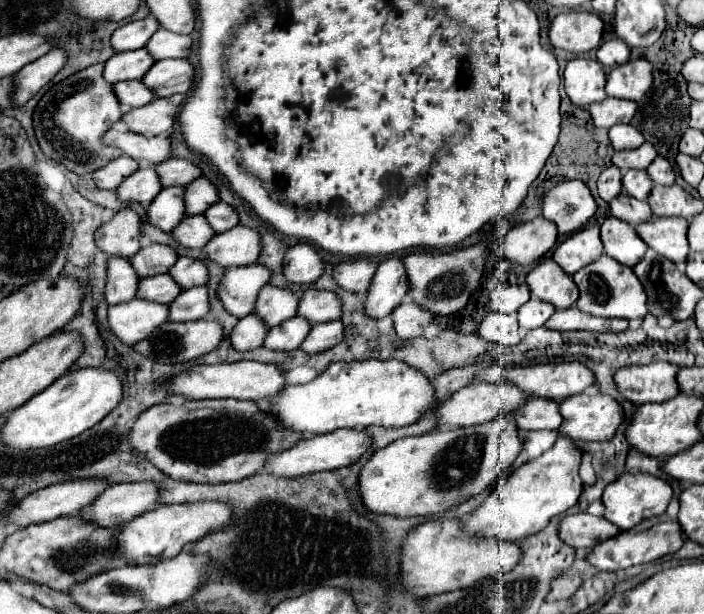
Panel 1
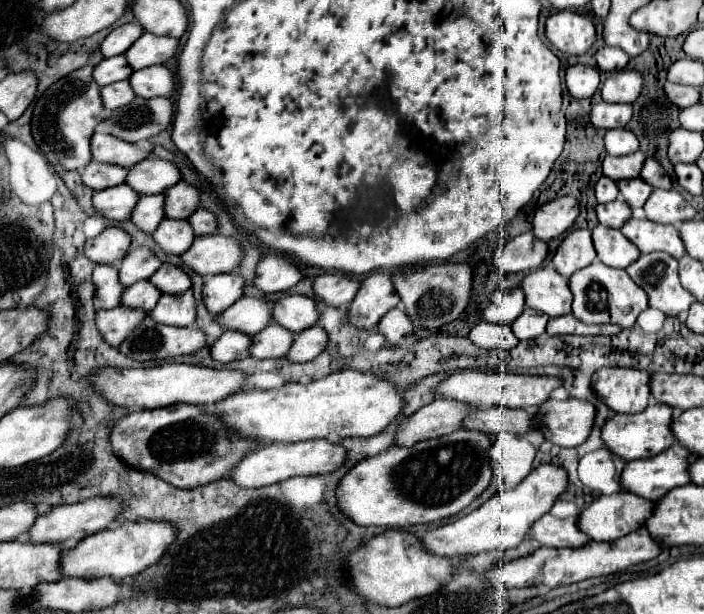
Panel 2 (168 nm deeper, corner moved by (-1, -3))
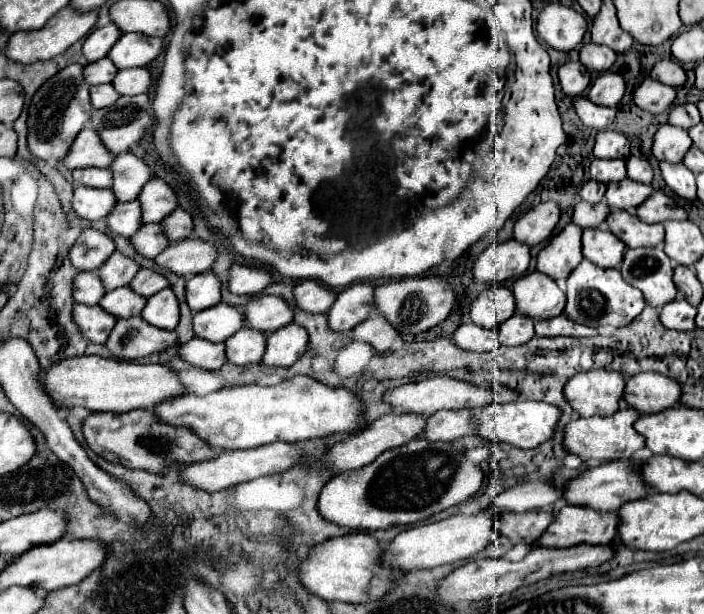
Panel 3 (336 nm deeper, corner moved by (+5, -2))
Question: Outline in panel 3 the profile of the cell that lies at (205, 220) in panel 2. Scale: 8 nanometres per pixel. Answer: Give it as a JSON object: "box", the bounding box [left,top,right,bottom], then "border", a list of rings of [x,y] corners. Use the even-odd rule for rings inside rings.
{"box":[163,208,193,242],"border":[[[177,208],[173,214],[169,214],[163,220],[163,226],[165,226],[165,234],[169,236],[171,242],[185,240],[185,238],[193,236],[193,218],[183,208]]]}

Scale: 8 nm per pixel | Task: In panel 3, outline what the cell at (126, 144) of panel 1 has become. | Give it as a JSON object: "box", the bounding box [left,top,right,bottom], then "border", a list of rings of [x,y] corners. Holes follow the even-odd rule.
{"box":[63,128,115,170],"border":[[[83,128],[79,136],[75,138],[69,154],[65,156],[63,164],[71,170],[75,168],[87,168],[87,166],[97,166],[97,168],[109,168],[111,162],[115,160],[115,154],[111,154],[103,144],[97,132],[93,128]]]}

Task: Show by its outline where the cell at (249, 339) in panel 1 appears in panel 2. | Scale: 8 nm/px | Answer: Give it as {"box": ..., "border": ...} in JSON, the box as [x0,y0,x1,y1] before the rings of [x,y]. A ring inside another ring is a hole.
{"box":[209,331,251,363],"border":[[[225,331],[209,349],[211,359],[217,363],[231,363],[237,359],[247,357],[247,347],[249,347],[251,337],[245,333],[235,333],[235,331]]]}

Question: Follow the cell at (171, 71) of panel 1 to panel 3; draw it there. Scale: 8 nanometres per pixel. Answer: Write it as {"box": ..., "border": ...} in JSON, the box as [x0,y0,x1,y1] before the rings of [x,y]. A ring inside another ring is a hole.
{"box":[113,68,151,96],"border":[[[129,68],[129,70],[119,70],[115,80],[113,80],[113,86],[119,94],[129,94],[129,96],[135,96],[135,94],[143,94],[151,88],[151,72],[147,68]]]}

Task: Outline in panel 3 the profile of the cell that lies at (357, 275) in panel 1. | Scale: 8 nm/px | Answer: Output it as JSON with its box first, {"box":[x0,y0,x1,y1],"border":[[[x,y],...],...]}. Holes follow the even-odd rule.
{"box":[295,280,337,314],"border":[[[303,280],[295,286],[295,302],[299,308],[311,314],[325,314],[337,294],[331,288],[325,288],[323,284],[315,280]]]}

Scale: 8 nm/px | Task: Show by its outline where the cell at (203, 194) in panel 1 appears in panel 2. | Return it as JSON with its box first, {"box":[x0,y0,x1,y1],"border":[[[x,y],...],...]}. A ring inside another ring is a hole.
{"box":[163,181,199,219],"border":[[[179,181],[177,185],[163,191],[165,195],[165,217],[187,219],[199,207],[199,193],[195,187]]]}

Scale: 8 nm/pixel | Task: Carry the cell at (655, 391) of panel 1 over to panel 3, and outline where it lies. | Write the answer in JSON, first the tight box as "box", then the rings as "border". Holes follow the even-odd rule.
{"box":[565,368,625,416],"border":[[[595,368],[593,372],[579,372],[565,384],[565,396],[581,416],[609,416],[621,406],[621,392],[625,376],[621,372],[607,372]]]}

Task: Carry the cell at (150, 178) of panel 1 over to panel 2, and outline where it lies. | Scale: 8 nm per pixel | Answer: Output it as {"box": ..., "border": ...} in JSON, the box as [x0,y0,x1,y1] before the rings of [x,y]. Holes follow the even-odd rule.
{"box":[93,185,139,221],"border":[[[115,185],[111,189],[101,189],[93,193],[93,207],[97,213],[111,221],[123,221],[131,215],[131,209],[135,207],[135,201],[139,195],[127,185]]]}

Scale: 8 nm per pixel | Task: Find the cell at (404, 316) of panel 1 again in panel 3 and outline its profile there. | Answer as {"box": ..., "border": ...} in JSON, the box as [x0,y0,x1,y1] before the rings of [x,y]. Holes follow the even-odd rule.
{"box":[351,316,397,352],"border":[[[373,316],[351,330],[353,340],[369,342],[377,352],[387,352],[397,338],[397,330],[389,324],[389,320],[381,320],[381,316]]]}

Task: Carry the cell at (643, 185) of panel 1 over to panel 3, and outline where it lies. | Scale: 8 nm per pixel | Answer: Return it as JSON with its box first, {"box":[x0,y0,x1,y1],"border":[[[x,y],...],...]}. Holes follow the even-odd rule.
{"box":[607,180,653,212],"border":[[[619,180],[619,182],[609,182],[607,184],[607,204],[613,210],[625,210],[625,212],[635,212],[635,208],[653,192],[649,184],[641,184],[635,180]]]}

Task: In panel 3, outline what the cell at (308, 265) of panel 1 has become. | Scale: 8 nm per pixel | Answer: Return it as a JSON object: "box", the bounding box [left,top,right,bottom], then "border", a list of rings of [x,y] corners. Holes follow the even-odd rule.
{"box":[229,264,273,294],"border":[[[233,264],[229,270],[229,290],[233,294],[259,294],[273,282],[273,276],[265,268],[251,264]]]}

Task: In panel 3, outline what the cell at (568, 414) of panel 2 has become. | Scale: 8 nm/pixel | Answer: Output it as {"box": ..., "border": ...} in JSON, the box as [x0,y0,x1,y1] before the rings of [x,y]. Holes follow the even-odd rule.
{"box":[475,400,563,448],"border":[[[515,400],[509,404],[501,404],[501,402],[493,402],[485,408],[477,408],[475,412],[475,420],[477,420],[477,434],[491,440],[491,442],[507,442],[513,444],[517,448],[537,448],[541,446],[545,440],[549,440],[549,436],[553,436],[555,428],[557,428],[557,420],[561,420],[563,410],[547,404],[547,402],[537,402],[537,400]]]}

